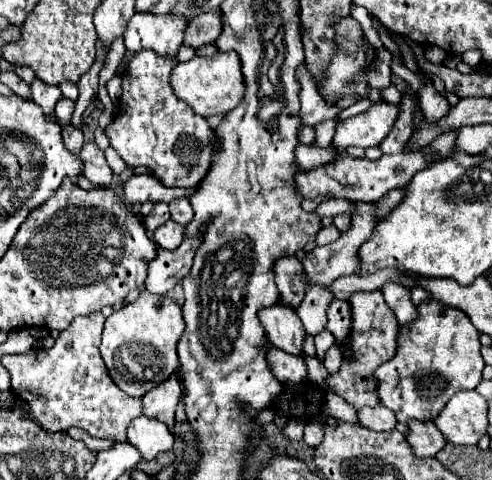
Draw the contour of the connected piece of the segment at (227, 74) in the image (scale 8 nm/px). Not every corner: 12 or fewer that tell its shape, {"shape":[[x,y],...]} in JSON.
{"shape":[[234,51],[178,63],[170,85],[198,115],[244,99]]}

